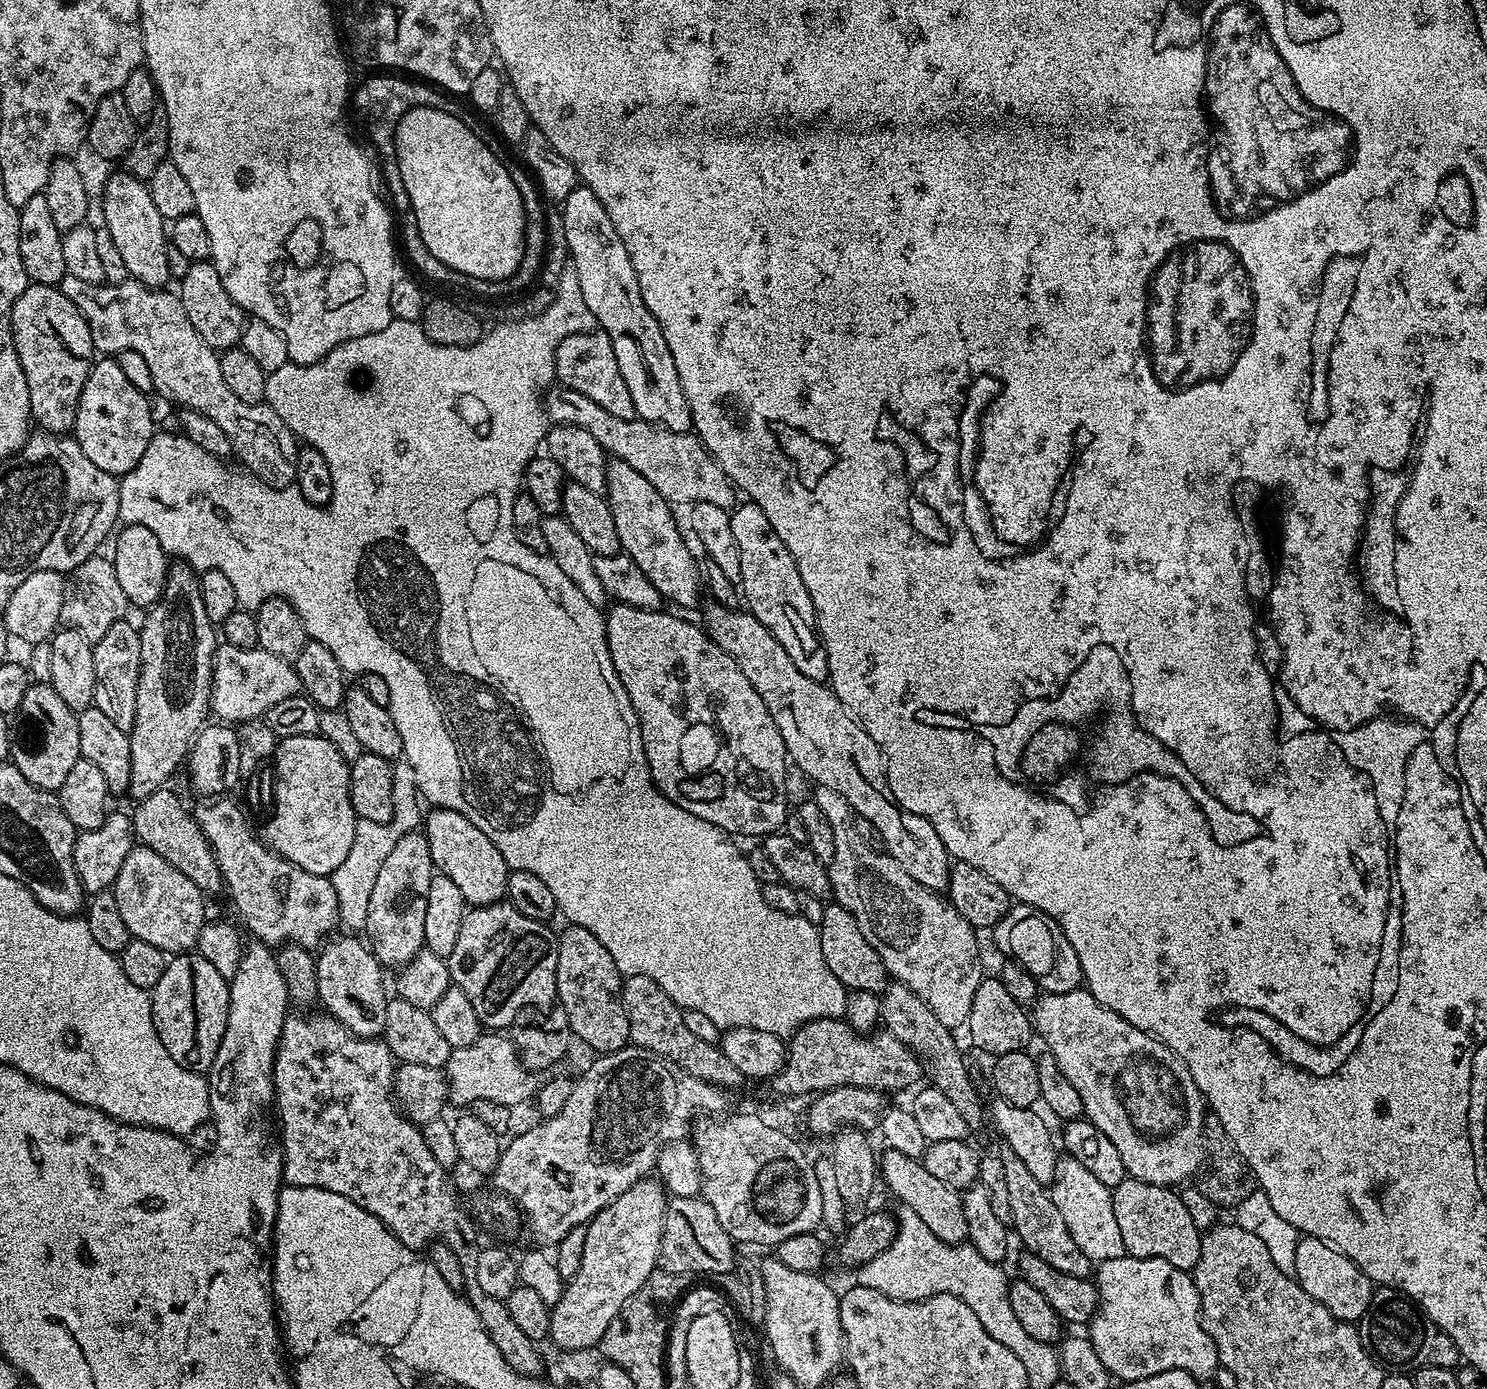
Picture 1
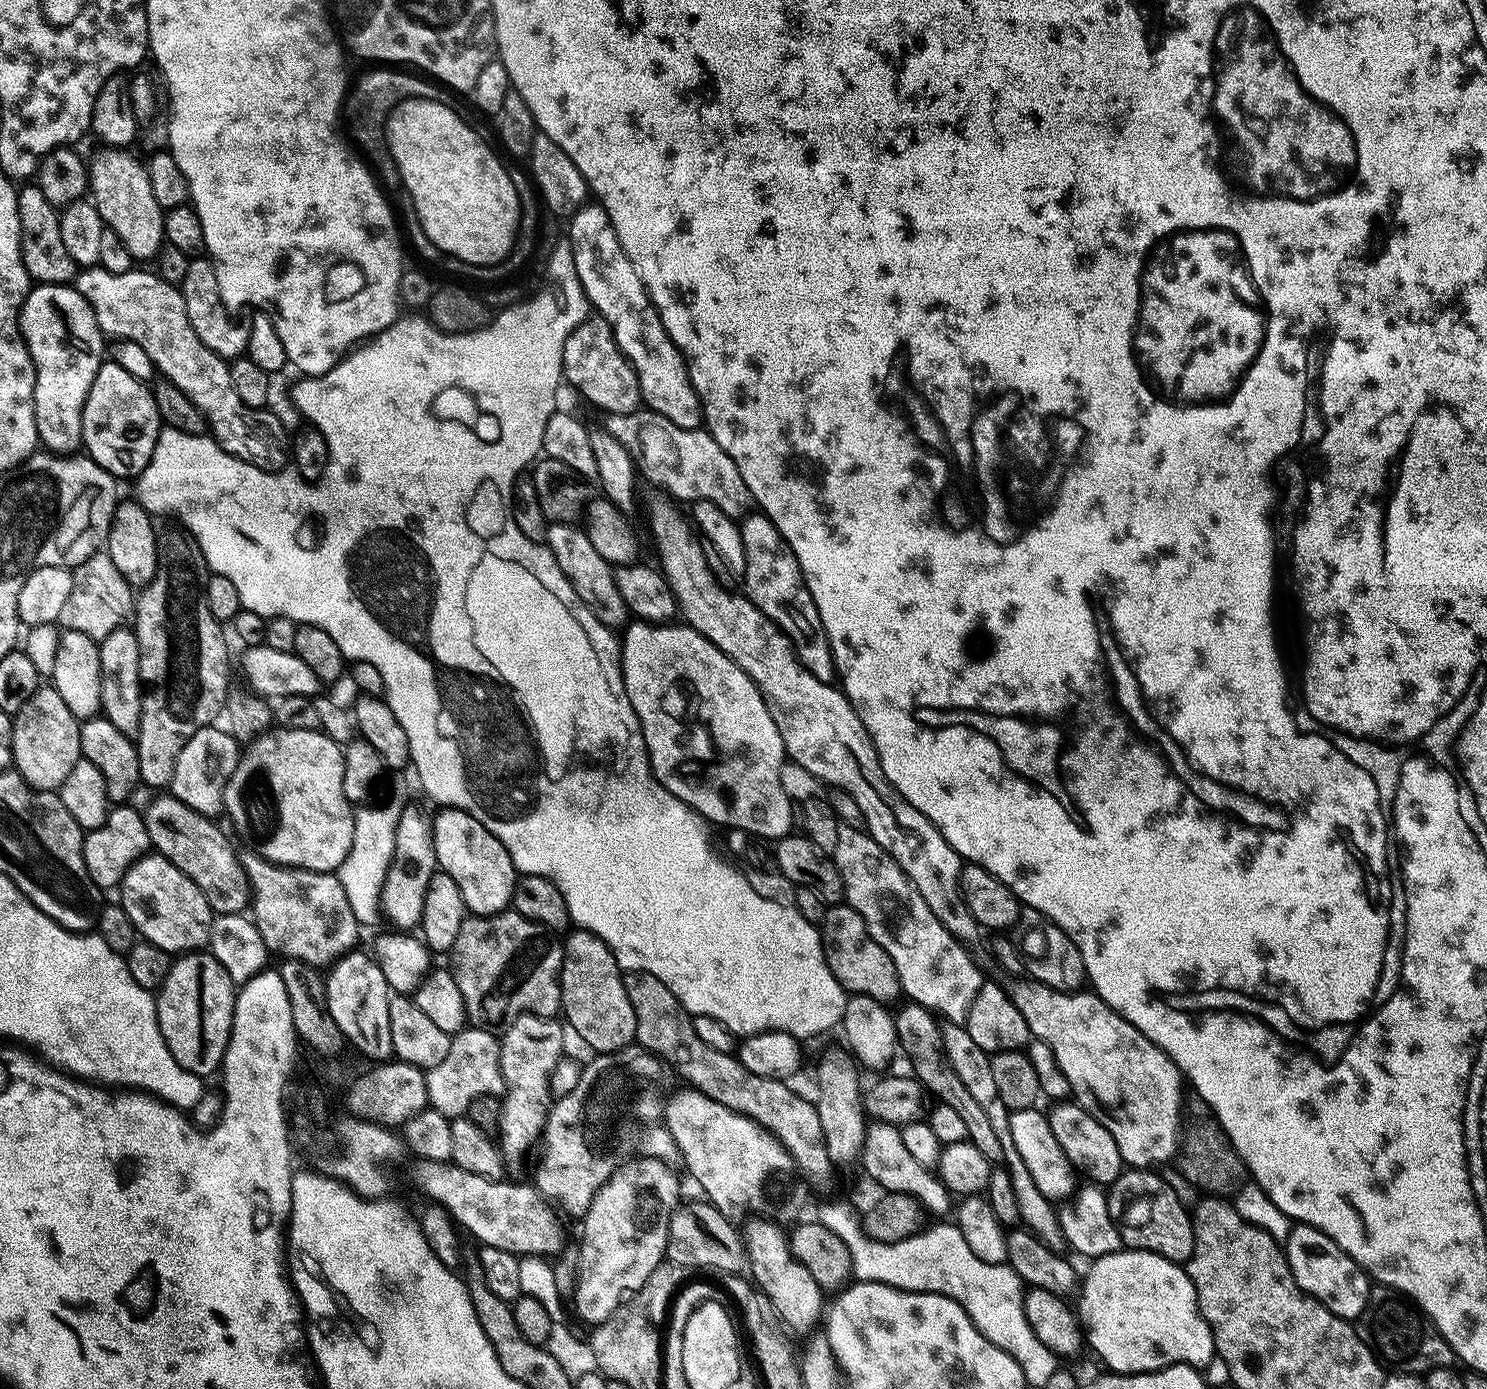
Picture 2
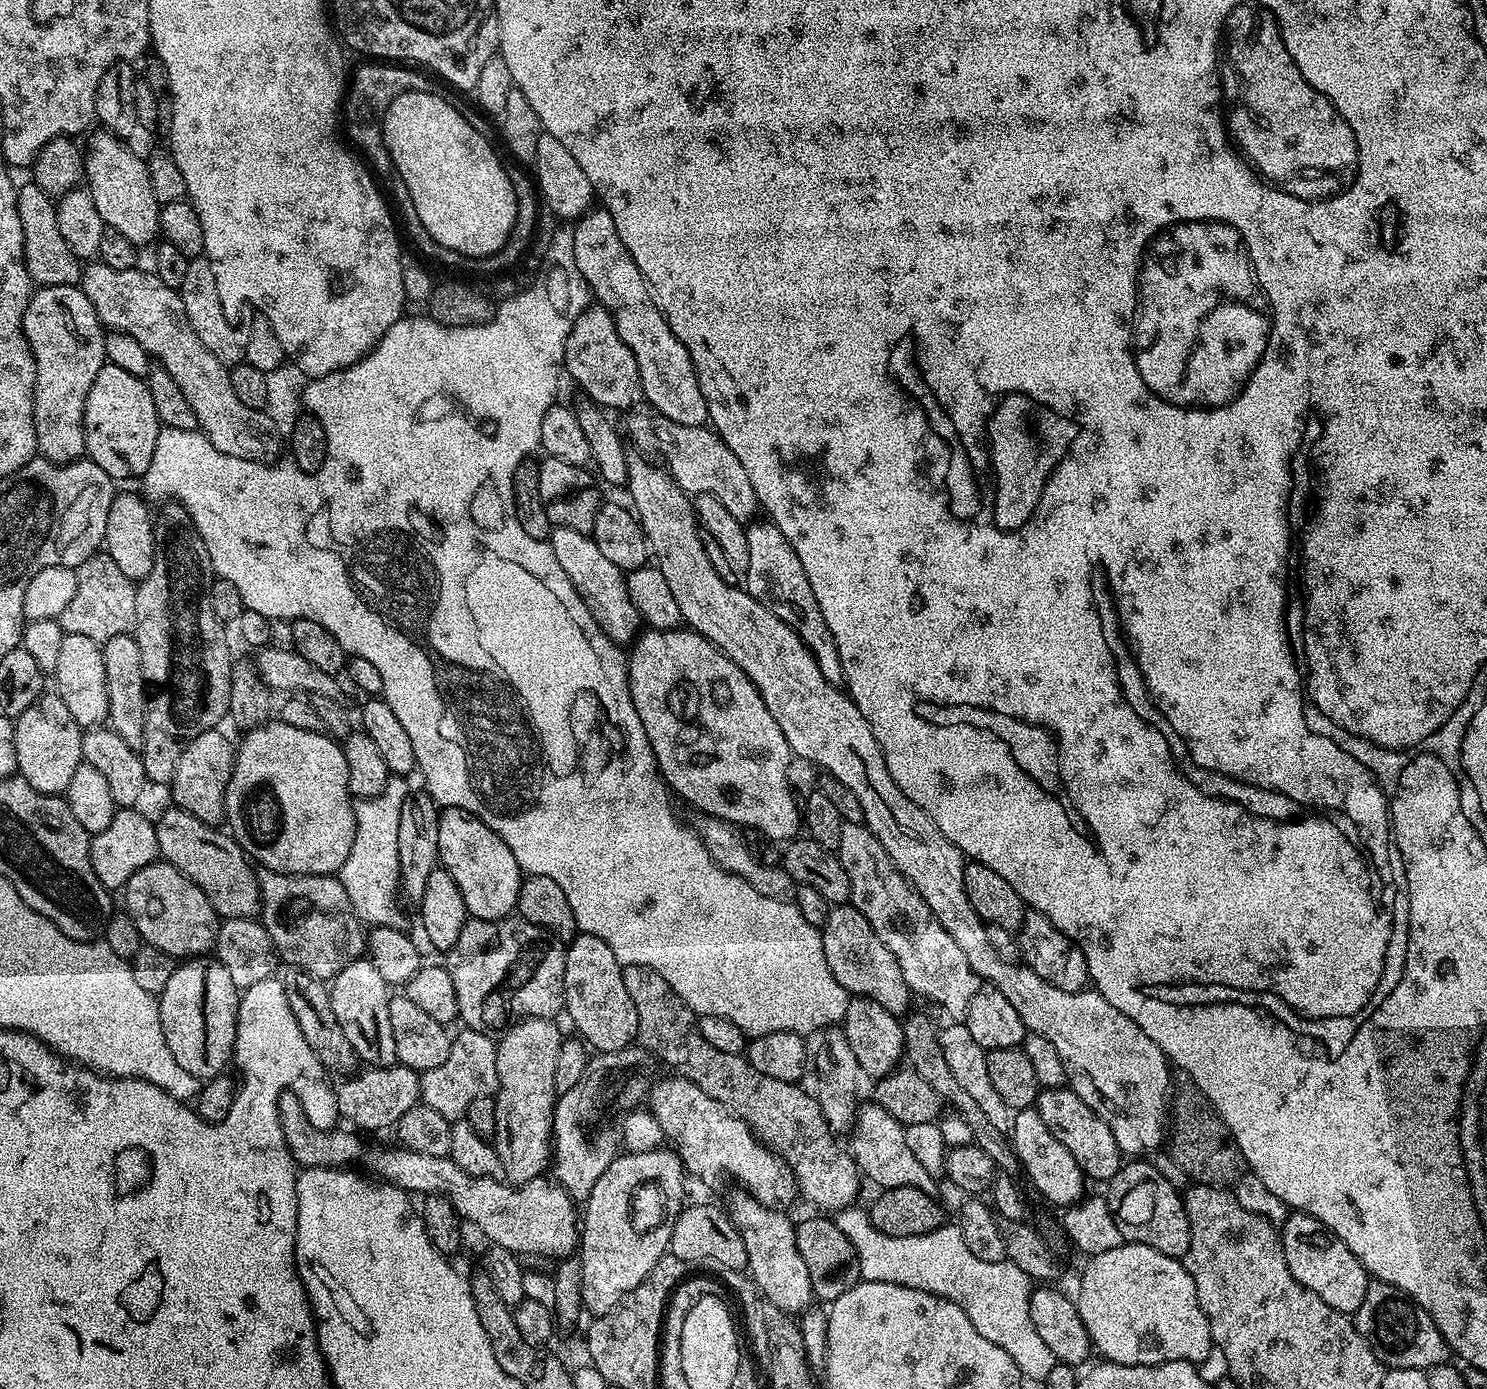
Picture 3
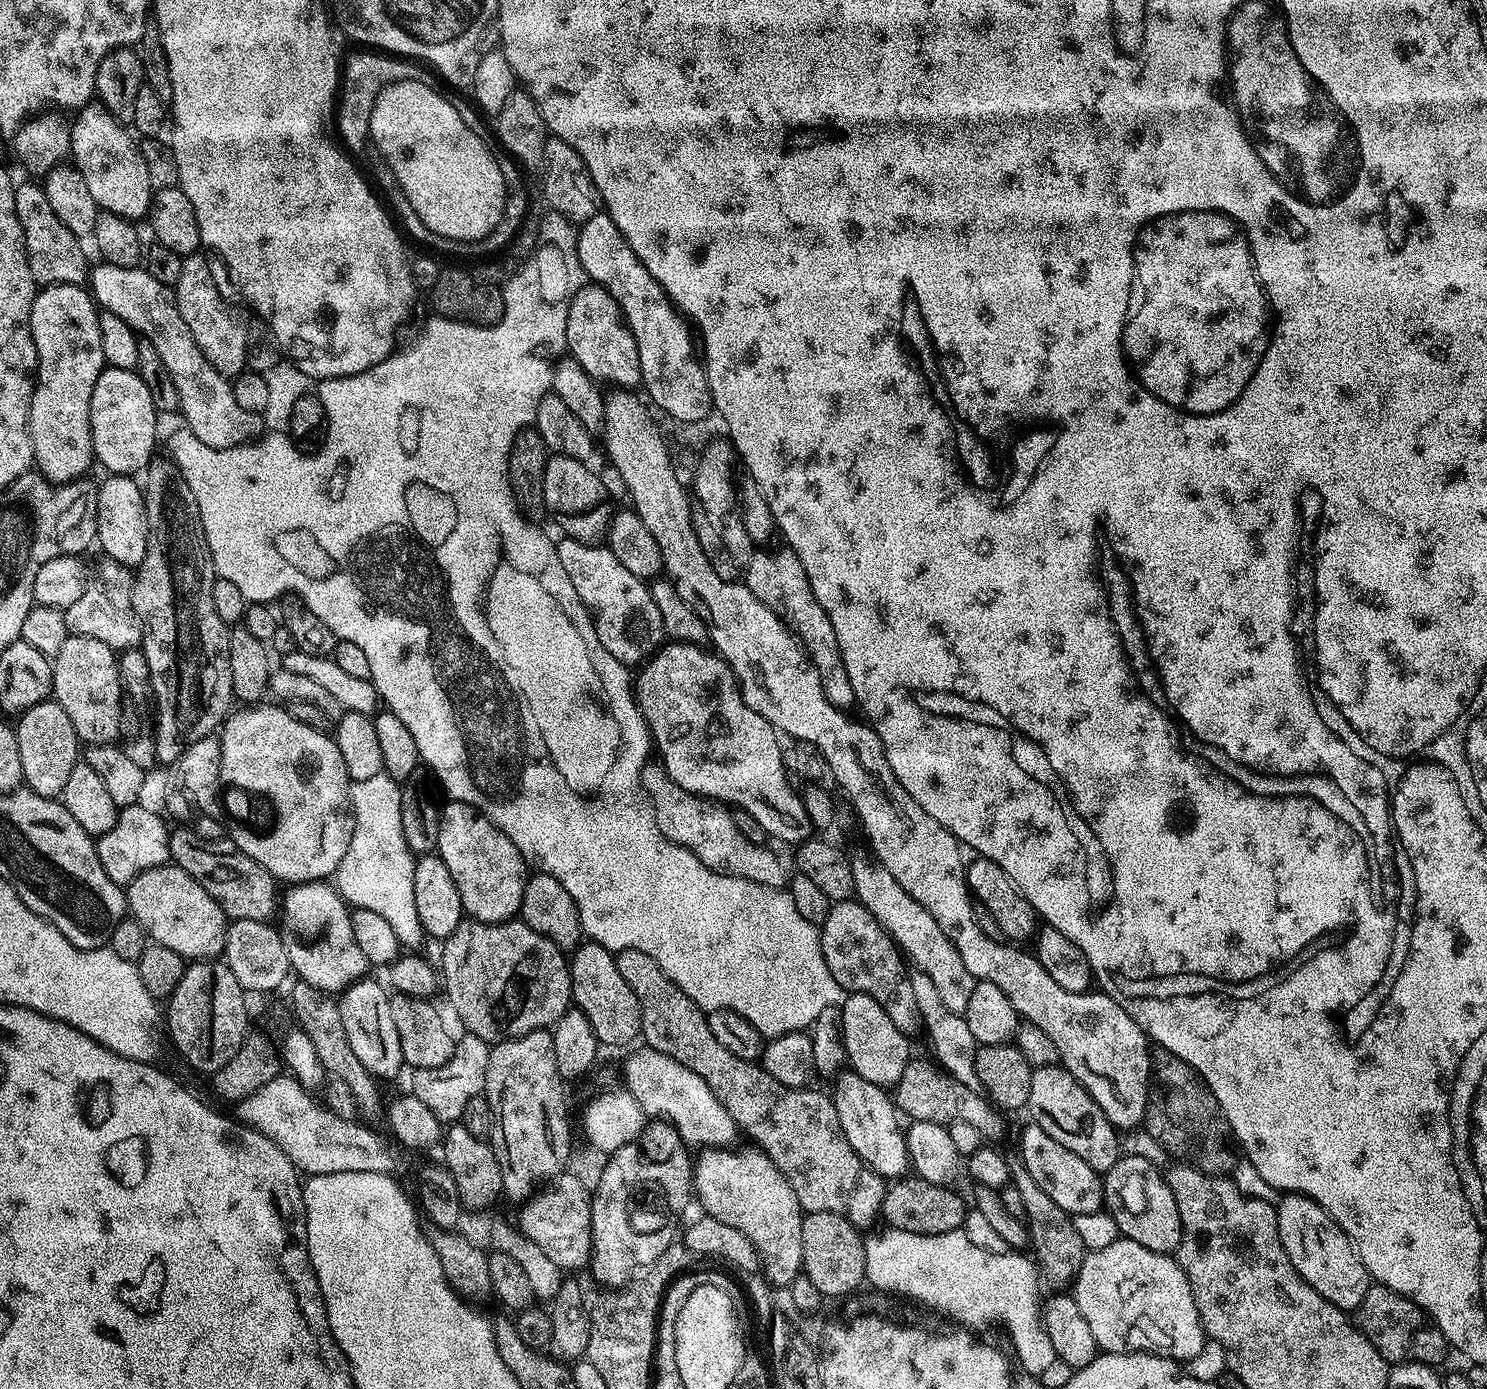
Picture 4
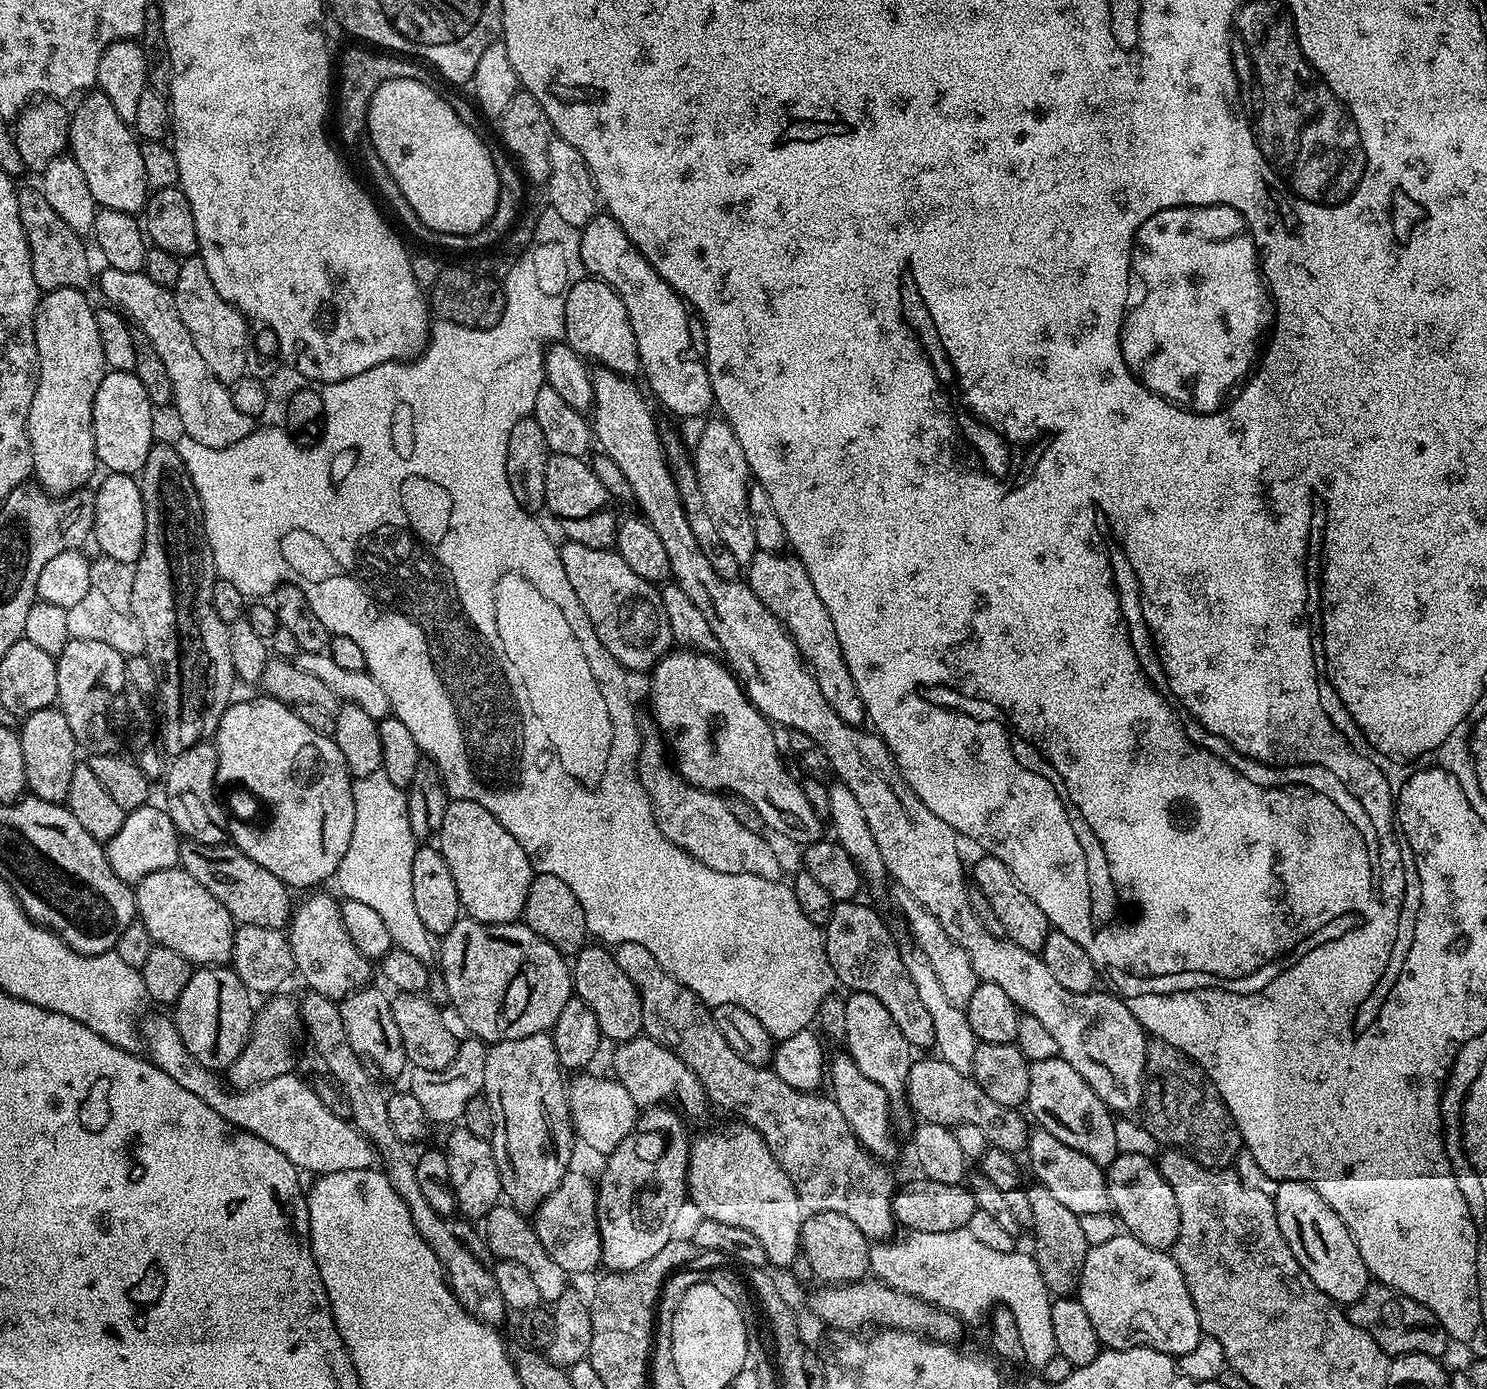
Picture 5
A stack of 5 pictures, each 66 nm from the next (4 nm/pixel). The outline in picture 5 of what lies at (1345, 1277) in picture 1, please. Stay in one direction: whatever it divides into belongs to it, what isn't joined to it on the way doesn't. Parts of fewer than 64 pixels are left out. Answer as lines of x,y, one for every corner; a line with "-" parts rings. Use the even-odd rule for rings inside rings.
1281,1180
1276,1185
1274,1199
1282,1238
1286,1238
1290,1250
1294,1250
1294,1258
1298,1258
1302,1270
1306,1270
1306,1274
1310,1274
1310,1282
1314,1282
1314,1286
1318,1286
1318,1290
1322,1290
1322,1294
1326,1294
1341,1306
1351,1306
1355,1300
1362,1298
1362,1294
1370,1282
1368,1267
1346,1222
1342,1222
1342,1218
1338,1218
1335,1210
1324,1201
1322,1194
1318,1194
1318,1190
1314,1190
1310,1184
1305,1184
1302,1180

